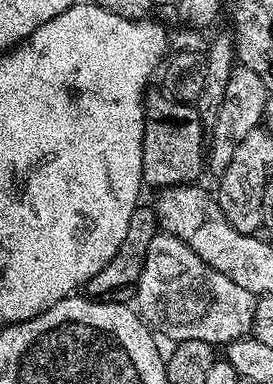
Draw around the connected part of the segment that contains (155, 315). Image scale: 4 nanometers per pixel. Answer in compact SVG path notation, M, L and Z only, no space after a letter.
M158 233L146 249L146 261L134 288L134 307L153 332L171 341L227 345L252 335L257 296L218 273L178 237Z

